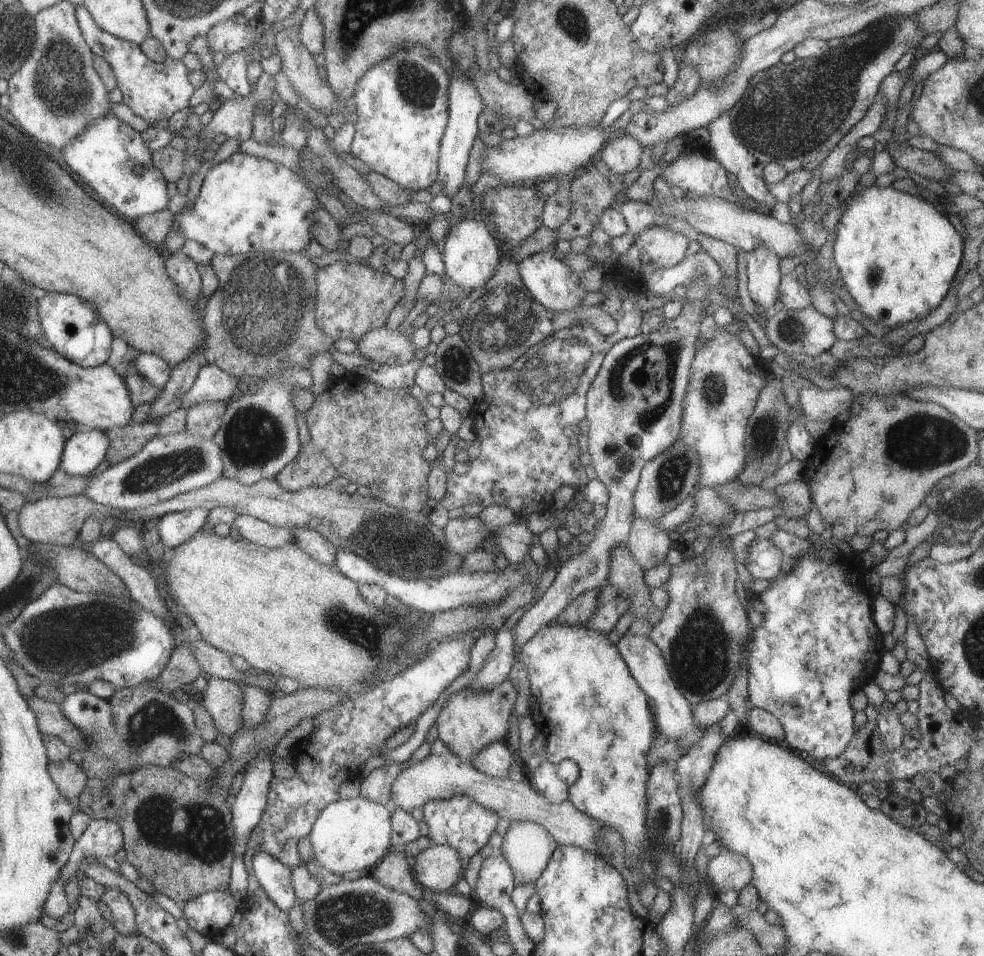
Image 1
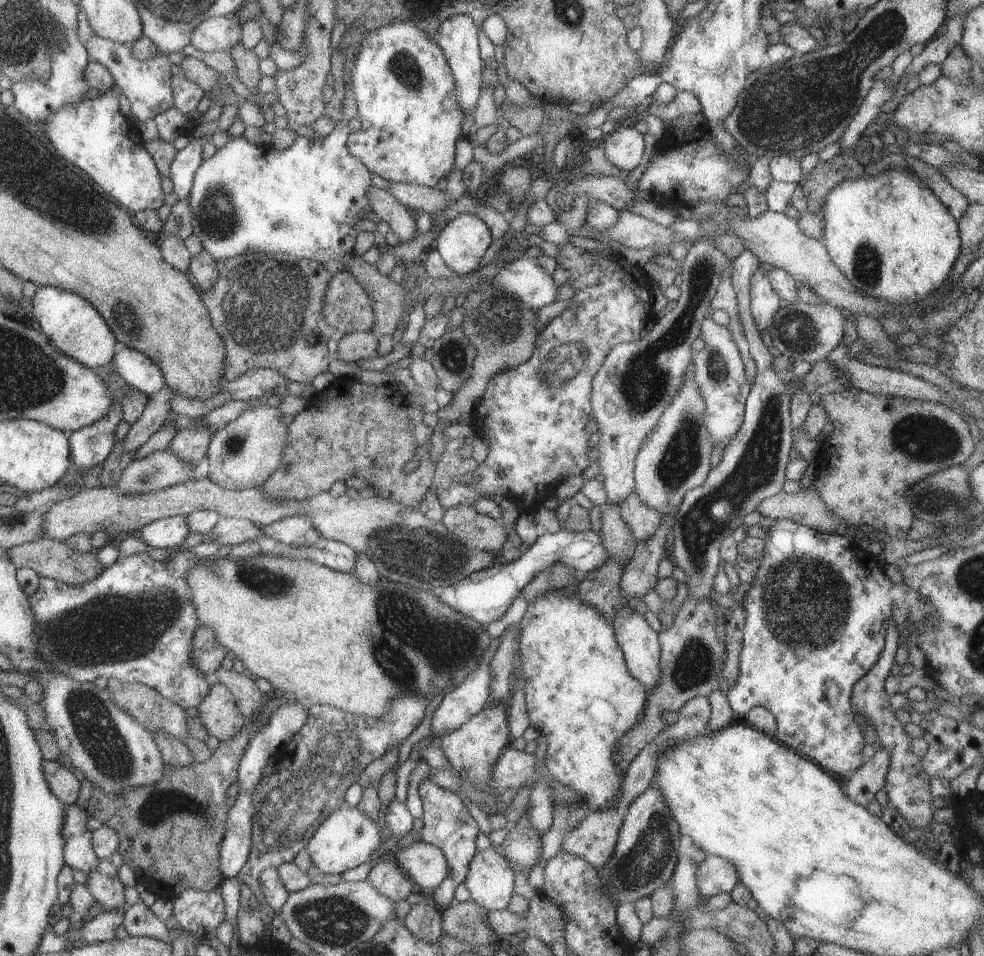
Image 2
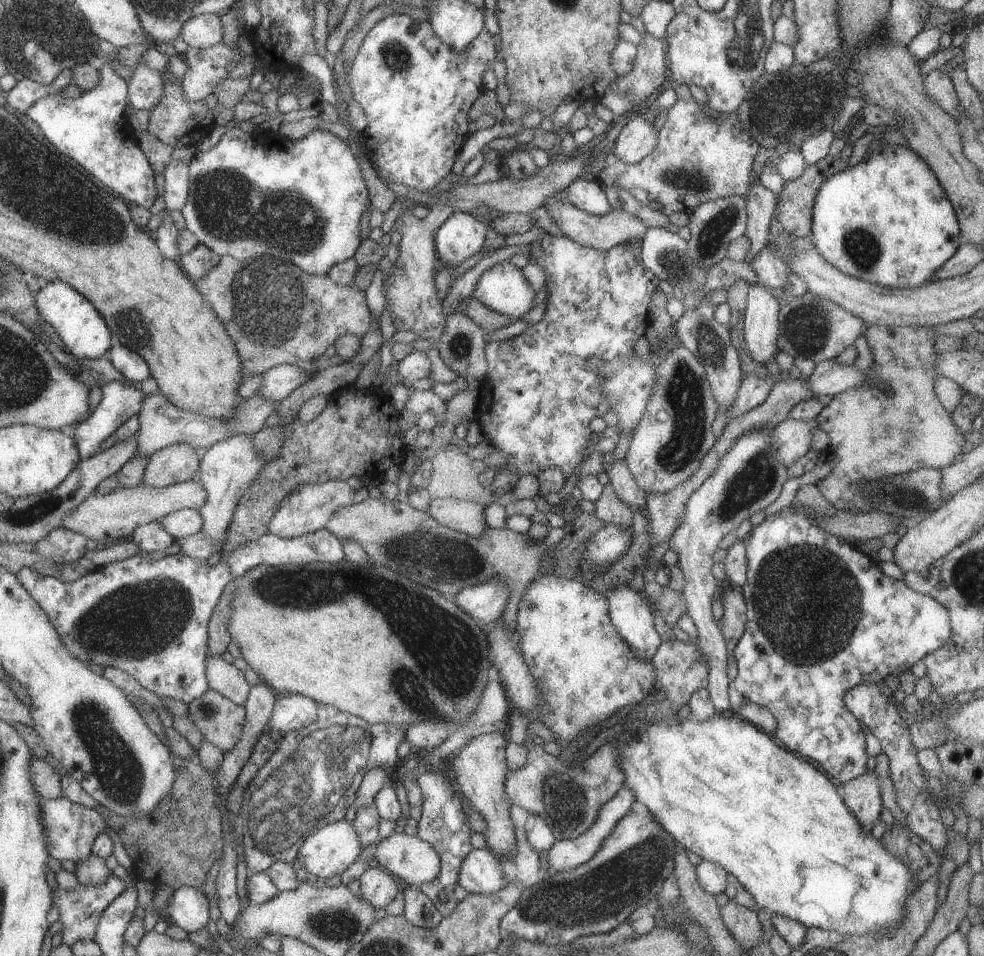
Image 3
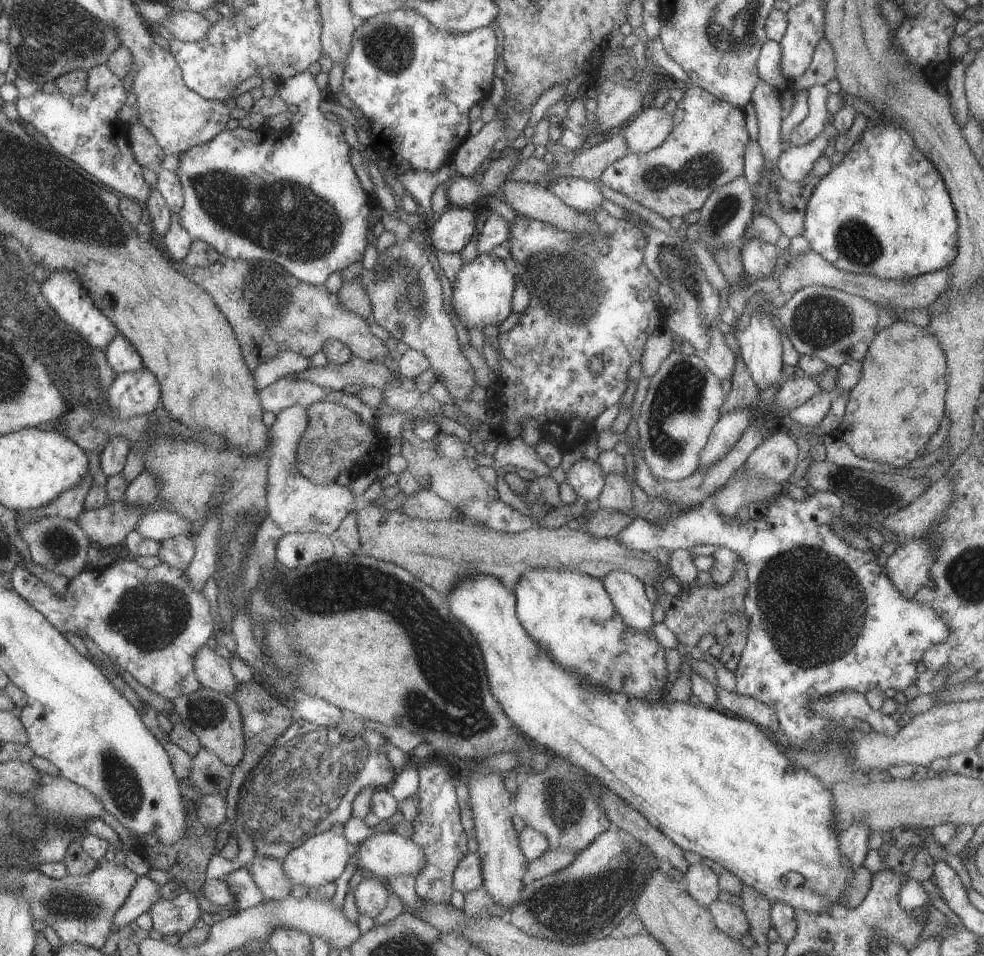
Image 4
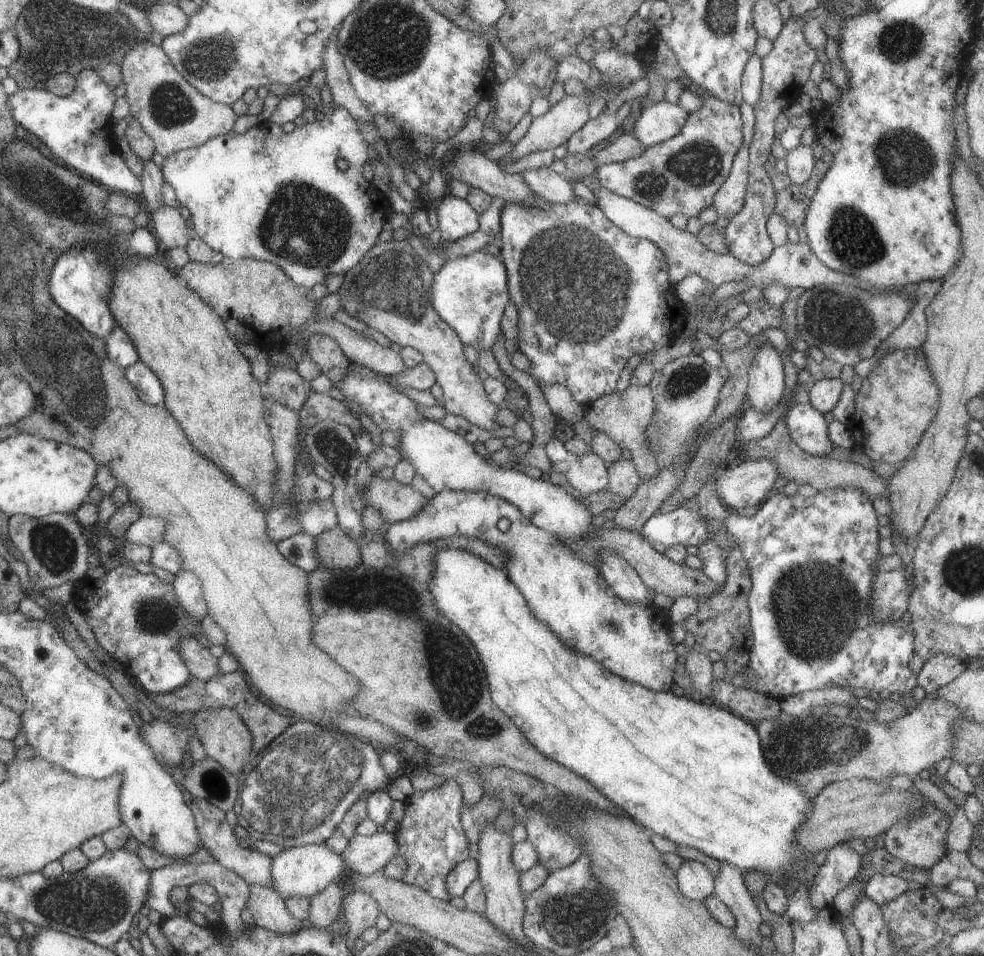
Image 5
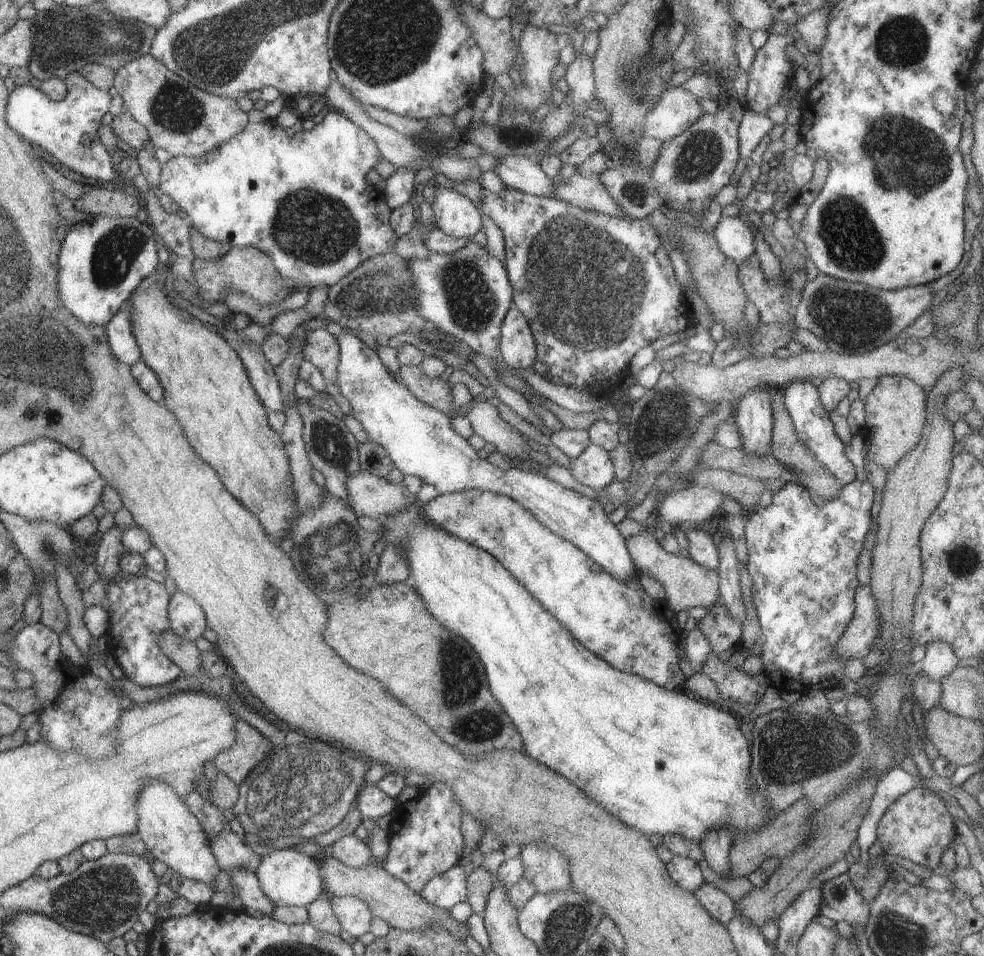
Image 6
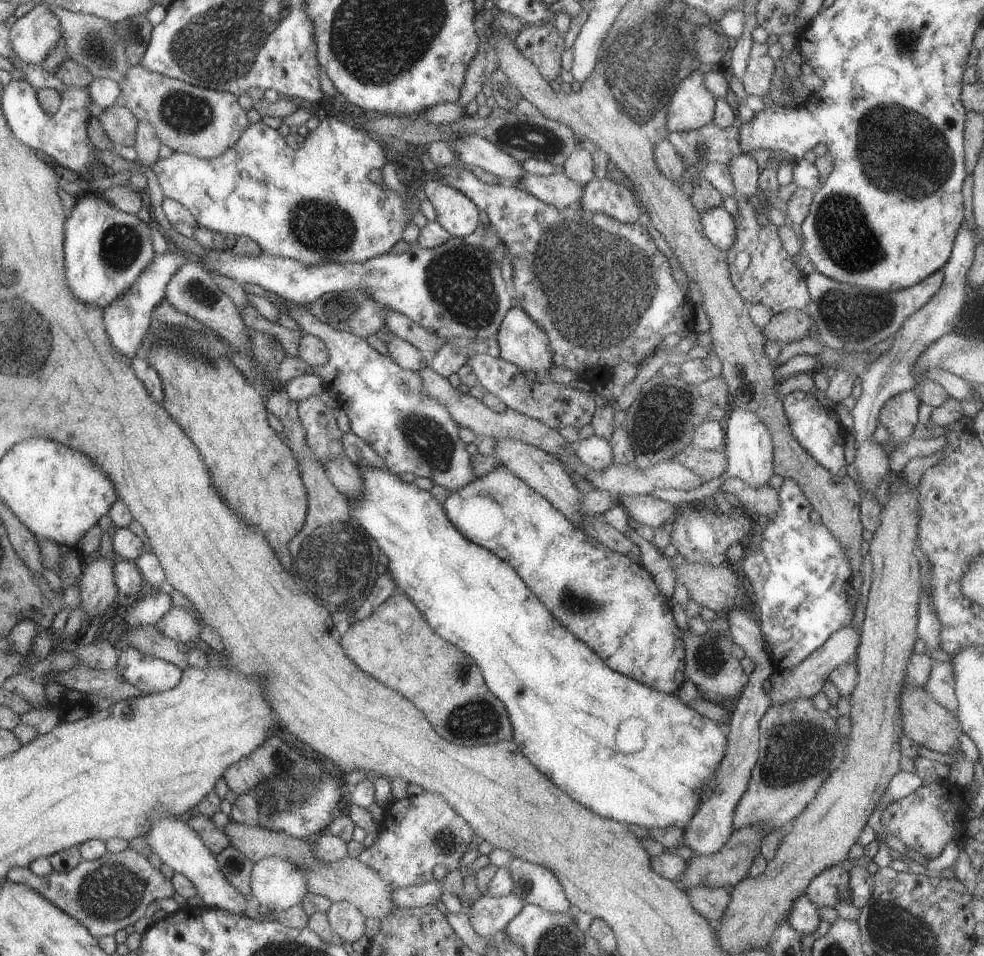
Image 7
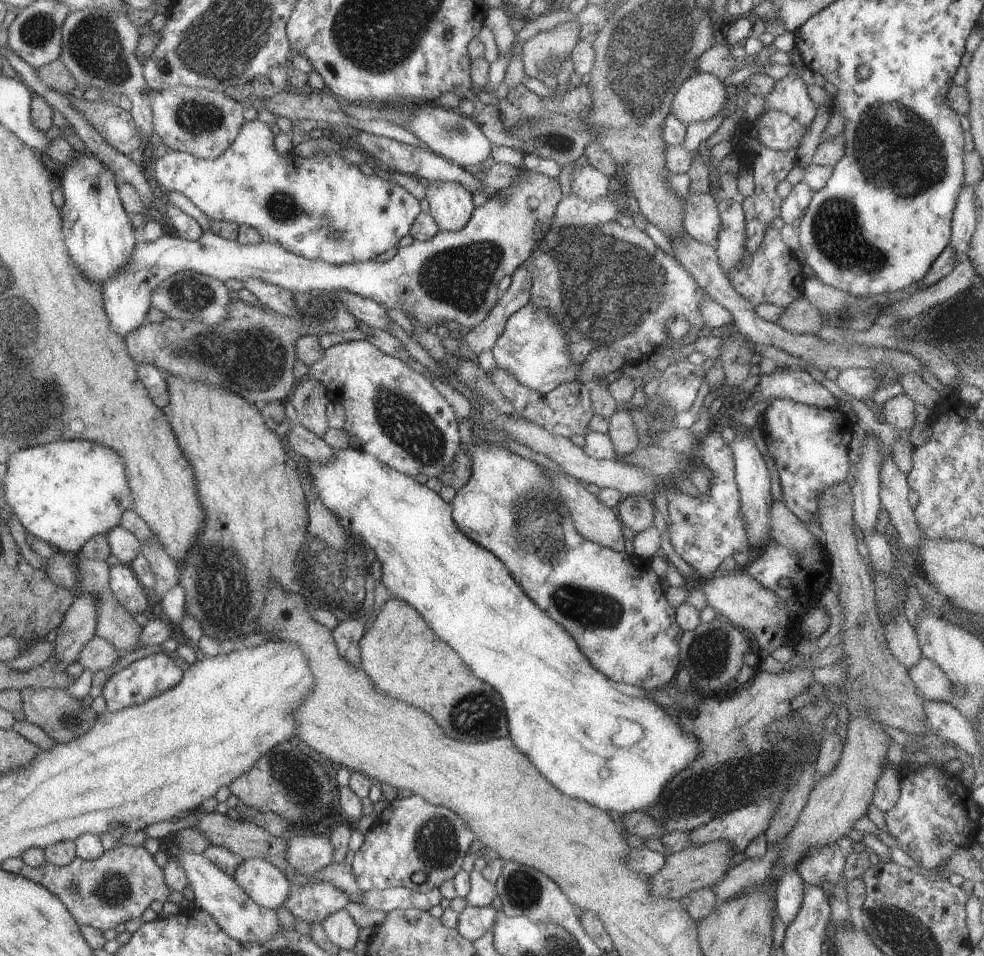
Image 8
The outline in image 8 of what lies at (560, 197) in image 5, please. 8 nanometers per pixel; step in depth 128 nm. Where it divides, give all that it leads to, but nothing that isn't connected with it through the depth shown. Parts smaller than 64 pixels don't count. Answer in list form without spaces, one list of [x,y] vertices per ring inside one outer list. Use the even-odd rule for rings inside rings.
[[[407,102],[405,105],[397,105],[390,103],[389,105],[381,105],[380,107],[391,106],[393,108],[406,107],[412,105],[415,110],[415,116],[411,119],[409,124],[403,129],[412,133],[413,136],[421,140],[423,144],[427,145],[427,149],[434,154],[440,155],[445,159],[456,163],[463,169],[467,167],[475,167],[477,164],[485,161],[490,157],[490,142],[485,138],[483,132],[479,130],[479,126],[475,120],[470,116],[460,114],[454,109],[441,108],[437,102],[421,103],[421,102]]]

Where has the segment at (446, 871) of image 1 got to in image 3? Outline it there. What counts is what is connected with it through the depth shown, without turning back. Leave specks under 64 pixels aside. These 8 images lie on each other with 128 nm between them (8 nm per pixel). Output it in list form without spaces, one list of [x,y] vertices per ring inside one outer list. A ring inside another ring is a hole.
[[[404,832],[380,839],[372,858],[373,864],[389,872],[401,885],[417,887],[431,882],[439,874],[441,864],[430,844]]]

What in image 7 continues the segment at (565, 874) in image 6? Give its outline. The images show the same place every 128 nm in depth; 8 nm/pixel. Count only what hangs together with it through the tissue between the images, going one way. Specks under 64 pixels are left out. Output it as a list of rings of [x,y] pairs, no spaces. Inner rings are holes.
[[[516,857],[505,866],[513,880],[511,893],[524,904],[539,906],[549,913],[563,913],[570,908],[559,880],[547,868]]]

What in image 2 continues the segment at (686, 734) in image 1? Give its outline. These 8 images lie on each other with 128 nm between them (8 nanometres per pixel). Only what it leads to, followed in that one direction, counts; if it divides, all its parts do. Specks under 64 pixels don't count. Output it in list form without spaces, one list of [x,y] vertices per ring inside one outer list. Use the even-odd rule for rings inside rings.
[[[628,606],[617,610],[617,616],[611,624],[627,670],[643,684],[643,688],[651,691],[660,682],[661,653],[657,632],[648,626],[643,615]]]

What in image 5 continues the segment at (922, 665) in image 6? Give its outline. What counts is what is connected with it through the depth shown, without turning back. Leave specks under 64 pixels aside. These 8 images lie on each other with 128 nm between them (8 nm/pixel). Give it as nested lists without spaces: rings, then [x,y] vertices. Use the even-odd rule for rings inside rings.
[[[940,653],[923,662],[921,670],[915,676],[916,686],[923,689],[925,694],[931,694],[945,684],[951,683],[965,670],[966,665],[961,661]]]

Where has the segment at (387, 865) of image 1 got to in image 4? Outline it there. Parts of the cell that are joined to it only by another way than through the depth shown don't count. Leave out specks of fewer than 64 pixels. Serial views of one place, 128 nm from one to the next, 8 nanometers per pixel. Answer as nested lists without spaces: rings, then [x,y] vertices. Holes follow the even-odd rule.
[[[363,876],[353,892],[357,912],[372,919],[385,908],[387,896],[391,893],[383,880],[371,876]]]

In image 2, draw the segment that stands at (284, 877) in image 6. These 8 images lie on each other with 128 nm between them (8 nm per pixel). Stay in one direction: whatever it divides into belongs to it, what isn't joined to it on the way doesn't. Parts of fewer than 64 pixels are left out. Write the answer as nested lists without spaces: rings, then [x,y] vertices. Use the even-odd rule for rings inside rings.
[[[345,805],[335,812],[331,812],[327,818],[315,829],[307,844],[304,846],[307,856],[311,858],[311,864],[328,875],[340,875],[345,870],[355,868],[363,862],[369,861],[373,850],[381,842],[381,826],[377,820],[367,818],[367,814],[359,812],[357,807],[350,808]]]

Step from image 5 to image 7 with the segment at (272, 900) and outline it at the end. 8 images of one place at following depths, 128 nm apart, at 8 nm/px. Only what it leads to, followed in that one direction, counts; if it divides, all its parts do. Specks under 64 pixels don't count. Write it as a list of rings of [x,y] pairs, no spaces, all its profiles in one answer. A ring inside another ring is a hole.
[[[230,845],[215,856],[221,873],[232,888],[235,888],[247,901],[253,902],[250,890],[252,863],[239,850]]]

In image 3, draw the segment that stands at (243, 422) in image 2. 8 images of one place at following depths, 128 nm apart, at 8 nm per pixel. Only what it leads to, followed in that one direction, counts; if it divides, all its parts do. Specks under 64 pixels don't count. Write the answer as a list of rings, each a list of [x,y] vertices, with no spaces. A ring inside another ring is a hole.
[[[235,434],[227,440],[211,444],[207,450],[199,452],[196,477],[203,486],[204,504],[197,510],[197,514],[203,520],[201,530],[199,530],[199,532],[203,532],[203,536],[207,536],[209,540],[219,540],[225,534],[239,496],[247,490],[247,486],[251,484],[263,465],[257,448],[251,442],[251,436],[245,436],[245,434]]]

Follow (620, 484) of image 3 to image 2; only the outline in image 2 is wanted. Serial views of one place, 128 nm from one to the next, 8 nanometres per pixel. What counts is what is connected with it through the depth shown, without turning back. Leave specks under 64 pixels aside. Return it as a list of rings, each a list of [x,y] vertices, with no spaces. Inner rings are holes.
[[[635,492],[627,494],[625,500],[621,500],[617,506],[621,520],[629,526],[629,532],[636,541],[653,536],[661,522],[661,515],[643,504]]]

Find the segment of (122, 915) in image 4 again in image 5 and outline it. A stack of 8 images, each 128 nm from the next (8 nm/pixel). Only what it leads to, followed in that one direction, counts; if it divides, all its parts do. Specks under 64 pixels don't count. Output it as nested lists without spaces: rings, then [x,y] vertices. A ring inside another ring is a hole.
[[[175,861],[158,870],[151,870],[148,876],[147,895],[144,906],[149,907],[151,911],[158,912],[163,917],[171,917],[175,913],[175,908],[166,904],[169,890],[176,886],[188,888],[194,883],[204,883],[210,885],[218,895],[218,902],[221,903],[219,923],[224,926],[225,932],[236,936],[239,936],[239,934],[243,936],[243,934],[247,934],[247,932],[251,932],[253,929],[253,927],[244,924],[240,919],[240,912],[245,908],[250,892],[249,884],[245,883],[235,872],[226,870],[216,861],[197,864]]]

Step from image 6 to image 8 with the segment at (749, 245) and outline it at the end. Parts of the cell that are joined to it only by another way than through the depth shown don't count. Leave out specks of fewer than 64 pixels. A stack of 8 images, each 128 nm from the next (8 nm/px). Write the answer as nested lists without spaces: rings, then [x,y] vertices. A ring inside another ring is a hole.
[[[708,193],[685,198],[682,228],[692,240],[715,249],[721,226],[716,200]]]

